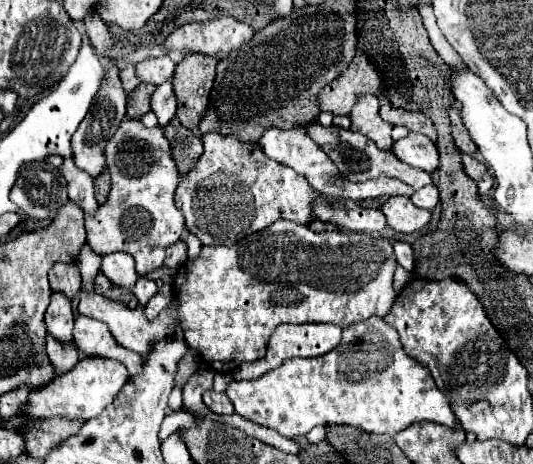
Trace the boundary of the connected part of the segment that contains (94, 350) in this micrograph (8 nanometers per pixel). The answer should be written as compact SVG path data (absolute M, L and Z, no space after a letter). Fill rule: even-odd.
M87 315L75 317L73 341L77 349L81 349L85 355L101 355L121 361L131 377L140 374L143 370L143 359L139 354L125 347L119 347L107 325Z

